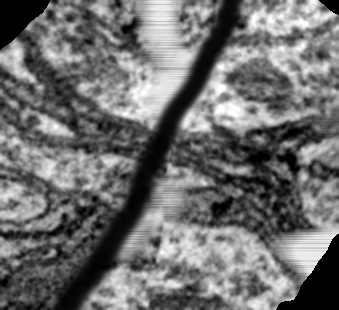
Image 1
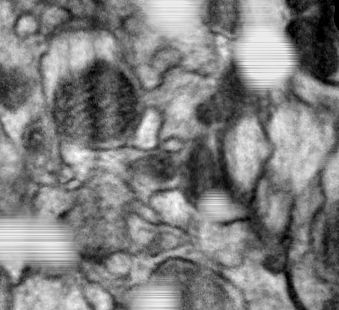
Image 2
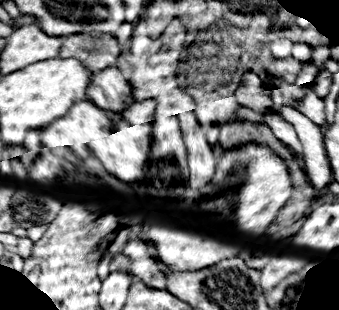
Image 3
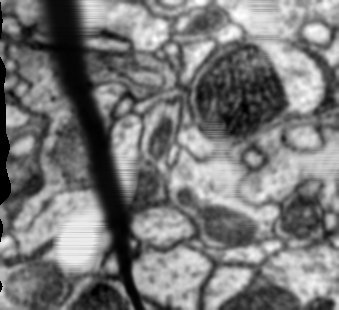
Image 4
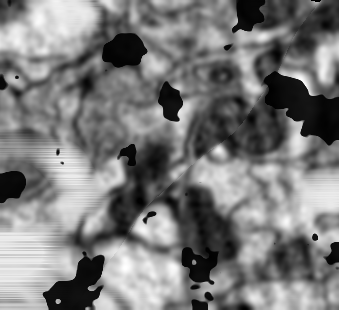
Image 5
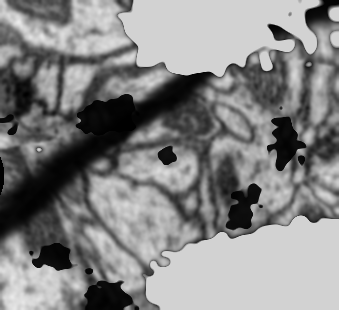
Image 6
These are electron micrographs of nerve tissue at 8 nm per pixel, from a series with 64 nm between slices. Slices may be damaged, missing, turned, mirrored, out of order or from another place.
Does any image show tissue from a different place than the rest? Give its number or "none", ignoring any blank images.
1

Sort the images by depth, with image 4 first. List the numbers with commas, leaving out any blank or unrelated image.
4, 2, 5, 3, 6

